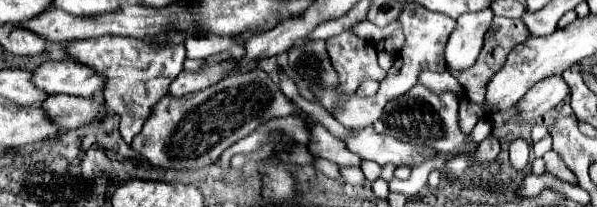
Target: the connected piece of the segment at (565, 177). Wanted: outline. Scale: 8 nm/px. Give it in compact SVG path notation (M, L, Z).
M549 151L549 153L543 155L543 159L545 159L545 169L547 169L547 173L555 175L557 179L561 179L561 181L565 181L565 183L569 183L569 185L577 183L575 173L573 173L571 169L567 169L567 165L557 157L557 153Z

